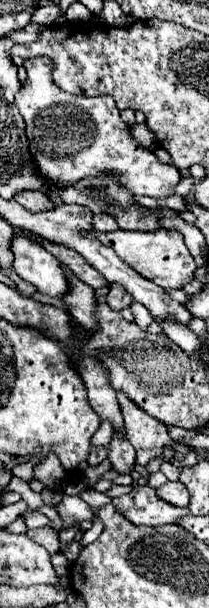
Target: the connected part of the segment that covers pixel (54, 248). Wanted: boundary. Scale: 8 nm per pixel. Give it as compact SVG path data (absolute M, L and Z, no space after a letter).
M41 241L41 245L53 253L77 279L81 279L85 285L89 285L91 289L101 289L101 287L109 287L111 283L107 283L105 277L101 277L99 271L95 271L79 253L75 253L75 249L69 249L65 245L57 245L51 241Z

